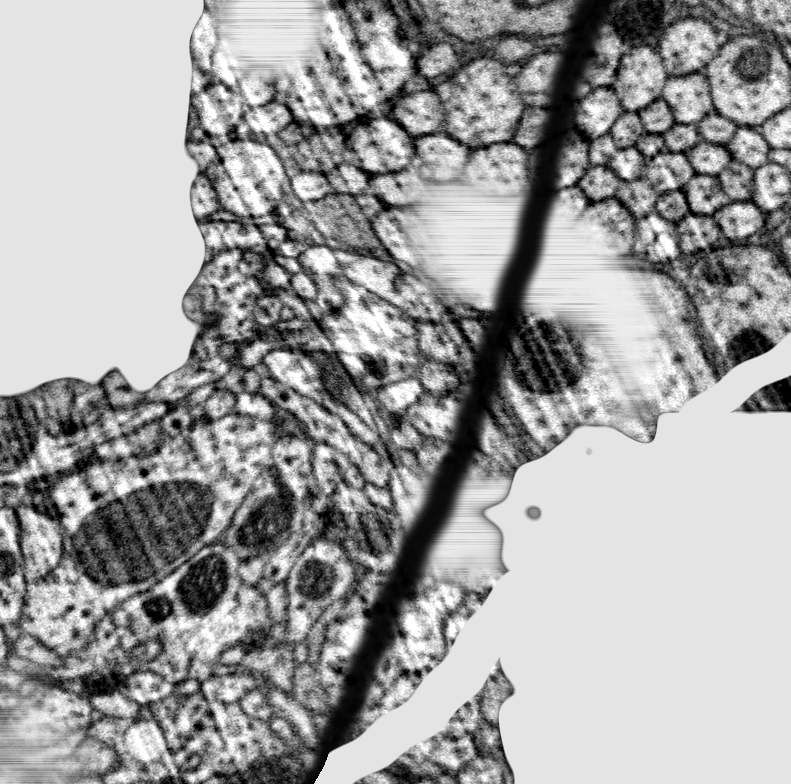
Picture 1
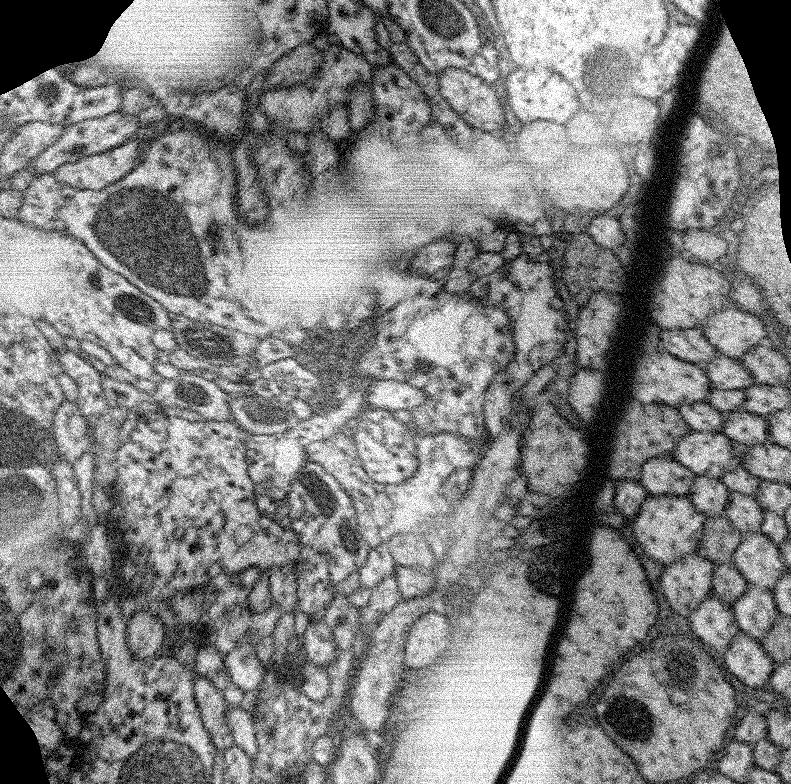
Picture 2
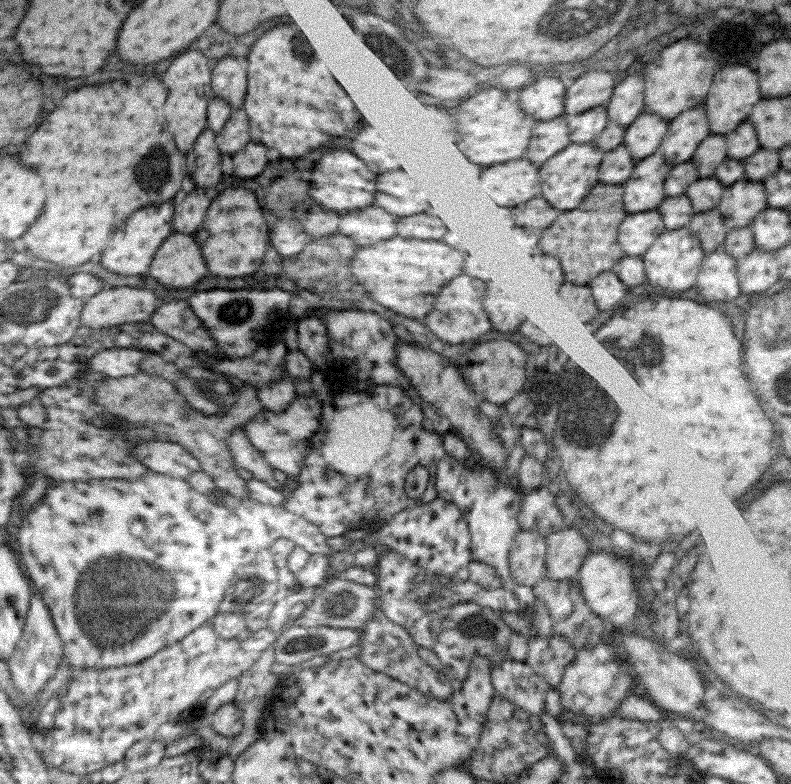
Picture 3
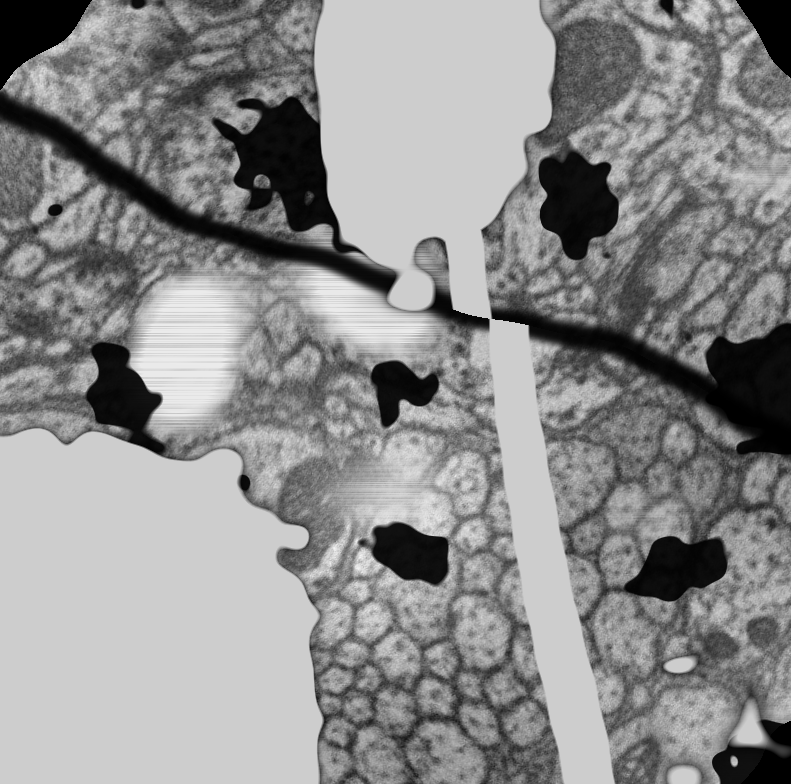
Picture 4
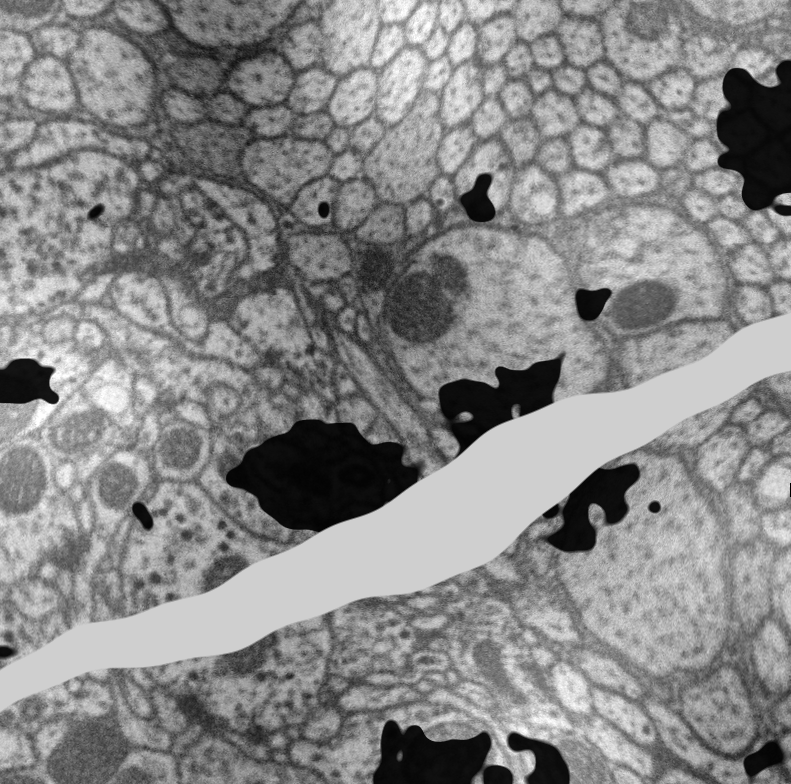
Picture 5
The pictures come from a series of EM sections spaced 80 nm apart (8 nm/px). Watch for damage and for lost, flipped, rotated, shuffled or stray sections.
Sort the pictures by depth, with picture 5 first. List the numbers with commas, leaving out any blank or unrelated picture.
5, 1, 2, 4, 3

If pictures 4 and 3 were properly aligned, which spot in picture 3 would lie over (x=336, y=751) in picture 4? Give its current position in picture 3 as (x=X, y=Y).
(x=759, y=126)

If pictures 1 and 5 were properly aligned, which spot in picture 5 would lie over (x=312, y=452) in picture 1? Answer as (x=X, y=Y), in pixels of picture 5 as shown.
(x=132, y=374)

